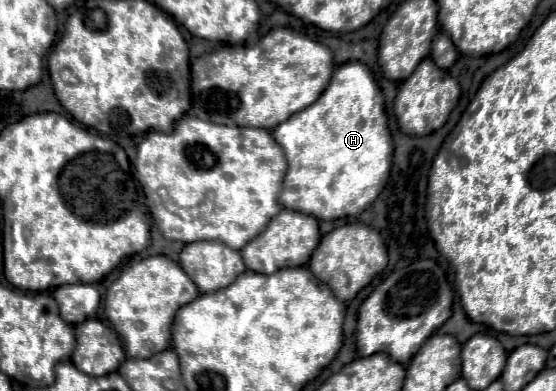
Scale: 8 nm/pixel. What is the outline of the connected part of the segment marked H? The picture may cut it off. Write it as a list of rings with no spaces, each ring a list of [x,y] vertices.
[[[364,62],[340,64],[334,70],[330,84],[322,92],[322,96],[302,112],[296,112],[286,122],[278,124],[272,130],[272,136],[282,146],[288,160],[284,190],[280,194],[280,204],[288,210],[296,210],[320,220],[356,216],[372,206],[390,176],[394,146],[384,112],[384,96]]]

